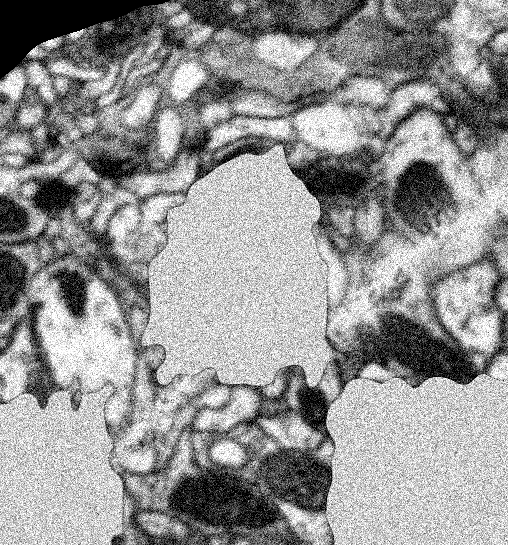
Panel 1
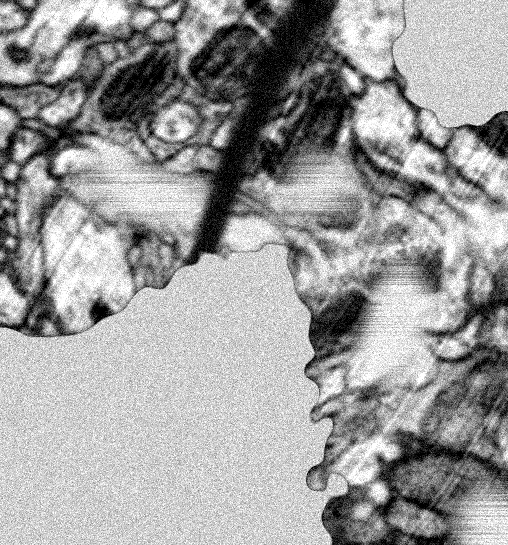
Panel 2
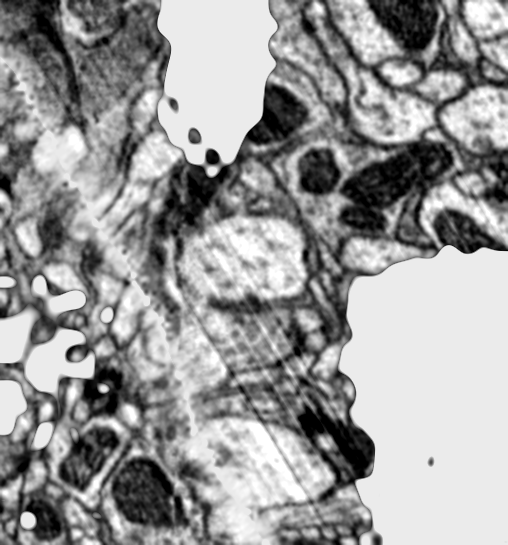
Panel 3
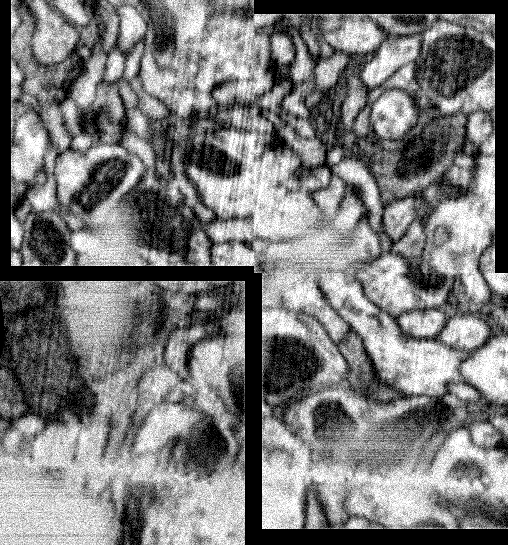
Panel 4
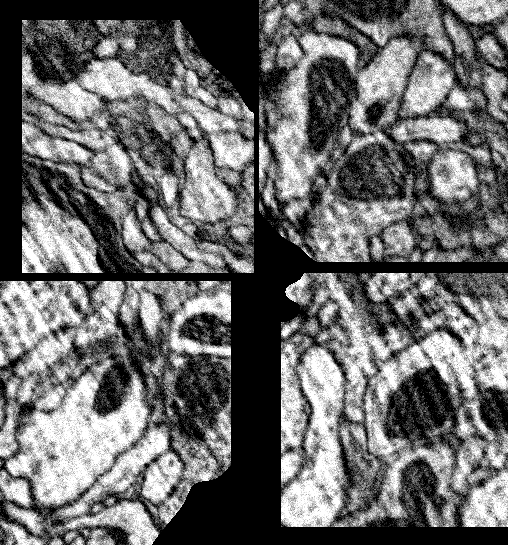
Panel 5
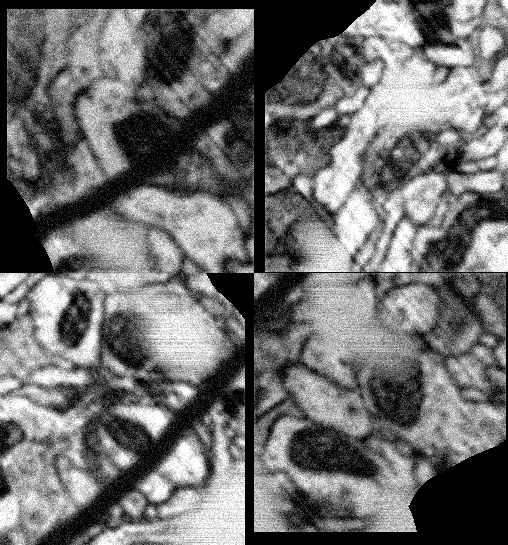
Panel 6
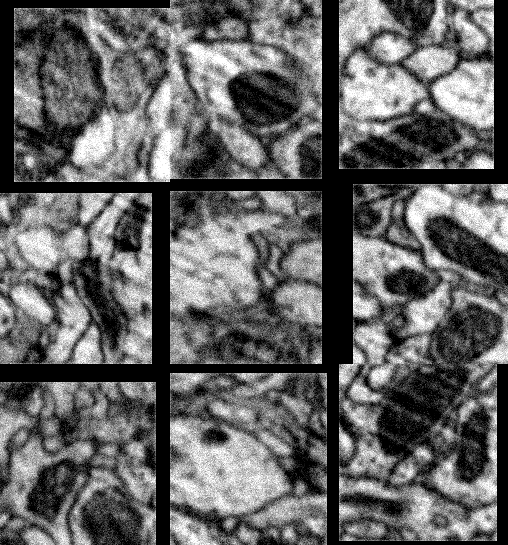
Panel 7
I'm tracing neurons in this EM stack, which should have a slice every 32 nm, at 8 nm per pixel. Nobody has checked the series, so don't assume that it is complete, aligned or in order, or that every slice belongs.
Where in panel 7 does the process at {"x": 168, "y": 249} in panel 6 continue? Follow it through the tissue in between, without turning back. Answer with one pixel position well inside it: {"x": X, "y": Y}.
{"x": 390, "y": 49}

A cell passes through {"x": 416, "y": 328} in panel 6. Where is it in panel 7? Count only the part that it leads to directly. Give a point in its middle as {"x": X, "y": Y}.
{"x": 379, "y": 376}

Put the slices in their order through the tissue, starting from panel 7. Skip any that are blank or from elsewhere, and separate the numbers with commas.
7, 1, 3, 2, 4, 5, 6

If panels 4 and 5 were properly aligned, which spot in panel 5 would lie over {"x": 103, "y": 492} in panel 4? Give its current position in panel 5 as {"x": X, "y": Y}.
{"x": 83, "y": 164}

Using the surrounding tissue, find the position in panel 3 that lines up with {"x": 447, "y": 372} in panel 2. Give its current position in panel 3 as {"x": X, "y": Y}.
{"x": 152, "y": 82}

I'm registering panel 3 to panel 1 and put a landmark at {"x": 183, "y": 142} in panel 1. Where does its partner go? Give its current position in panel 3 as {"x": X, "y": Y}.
{"x": 80, "y": 271}

